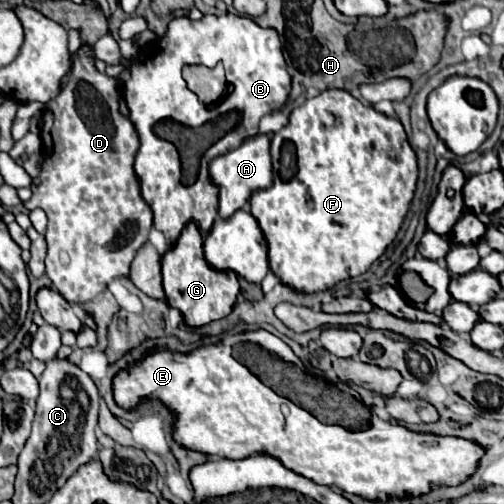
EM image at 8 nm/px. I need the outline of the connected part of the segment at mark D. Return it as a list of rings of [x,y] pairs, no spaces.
[[[83,43],[77,53],[75,53],[75,59],[73,59],[73,67],[71,67],[71,75],[69,75],[69,81],[67,85],[63,87],[63,93],[57,95],[55,99],[51,99],[45,109],[43,109],[43,125],[41,125],[41,141],[43,141],[43,167],[41,167],[41,173],[39,177],[33,181],[31,185],[31,199],[25,201],[23,205],[33,211],[33,209],[43,209],[49,217],[49,225],[47,225],[47,231],[45,231],[45,239],[47,239],[47,259],[45,259],[45,265],[47,265],[47,277],[51,279],[53,287],[69,301],[69,303],[85,303],[85,301],[93,301],[95,297],[99,297],[107,285],[117,279],[117,277],[129,277],[129,265],[137,253],[137,249],[147,241],[149,237],[149,231],[153,227],[153,215],[151,215],[151,209],[149,205],[143,201],[141,197],[141,191],[139,191],[139,181],[135,177],[135,171],[133,171],[133,159],[135,159],[135,153],[139,149],[139,137],[135,133],[135,127],[129,119],[125,119],[121,113],[119,113],[119,93],[117,93],[117,81],[105,73],[99,73],[95,69],[95,51],[93,51],[93,45],[89,43]]]

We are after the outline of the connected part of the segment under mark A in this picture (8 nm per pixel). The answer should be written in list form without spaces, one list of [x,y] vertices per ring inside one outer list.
[[[255,135],[251,139],[245,139],[241,147],[211,161],[209,175],[211,175],[211,181],[219,187],[219,217],[221,219],[229,219],[237,209],[241,209],[249,201],[253,191],[271,187],[273,173],[271,173],[269,145],[271,145],[271,139],[267,135]]]

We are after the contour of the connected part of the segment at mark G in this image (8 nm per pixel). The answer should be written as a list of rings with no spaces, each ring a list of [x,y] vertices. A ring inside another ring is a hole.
[[[189,223],[175,245],[163,255],[163,289],[169,307],[181,311],[189,327],[203,327],[211,321],[223,319],[233,311],[239,295],[239,279],[233,271],[215,271],[203,257],[203,235],[195,223]]]

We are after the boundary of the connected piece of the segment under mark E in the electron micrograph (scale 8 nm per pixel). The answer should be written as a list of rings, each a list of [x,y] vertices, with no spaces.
[[[269,331],[233,333],[219,345],[199,347],[185,355],[153,351],[129,371],[115,375],[115,401],[125,409],[135,407],[145,397],[163,401],[177,413],[175,439],[187,449],[227,459],[247,459],[265,453],[319,485],[337,485],[341,491],[365,499],[387,499],[401,493],[421,495],[439,485],[459,485],[475,473],[483,449],[467,439],[421,435],[383,419],[369,421],[369,427],[361,431],[315,421],[309,417],[309,411],[277,395],[255,373],[247,373],[247,365],[233,357],[233,347],[239,343],[255,343],[304,370],[289,345]]]

